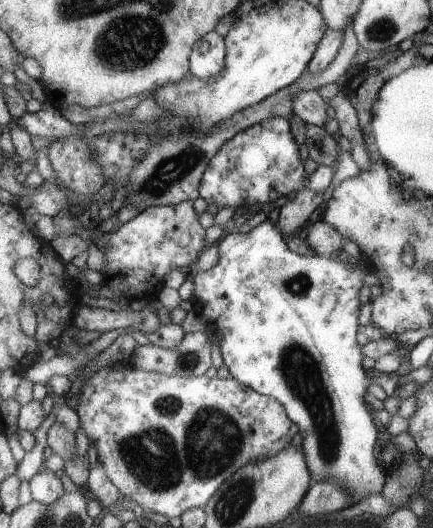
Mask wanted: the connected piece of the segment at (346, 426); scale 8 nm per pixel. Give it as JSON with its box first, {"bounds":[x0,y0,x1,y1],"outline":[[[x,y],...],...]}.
{"bounds":[192,219,400,502],"outline":[[[266,219],[253,229],[248,234],[239,234],[235,230],[228,230],[226,236],[221,238],[218,242],[221,252],[220,264],[210,271],[196,274],[193,280],[195,285],[195,293],[192,295],[193,309],[192,311],[198,316],[206,318],[206,321],[213,321],[222,336],[220,342],[221,355],[223,362],[237,382],[242,382],[248,388],[256,390],[258,394],[262,394],[275,400],[278,400],[282,406],[286,408],[286,413],[289,415],[290,420],[299,427],[303,432],[303,446],[308,458],[308,466],[312,472],[312,485],[316,482],[336,482],[342,484],[350,490],[350,494],[356,498],[356,502],[368,498],[370,494],[380,494],[383,492],[386,478],[386,471],[382,472],[382,466],[376,462],[376,442],[378,442],[378,423],[373,413],[370,411],[371,406],[366,402],[368,393],[368,386],[370,384],[378,384],[387,390],[392,390],[400,380],[400,374],[383,374],[378,370],[364,368],[364,354],[362,354],[362,346],[358,342],[358,316],[360,316],[360,290],[364,286],[364,278],[369,274],[369,268],[364,264],[361,259],[354,262],[351,259],[346,262],[340,262],[334,256],[324,257],[321,255],[305,256],[295,253],[290,250],[288,240],[274,227],[270,220]]]}

